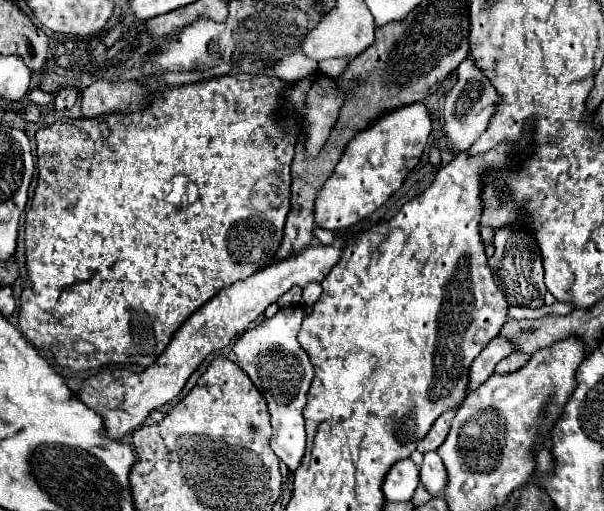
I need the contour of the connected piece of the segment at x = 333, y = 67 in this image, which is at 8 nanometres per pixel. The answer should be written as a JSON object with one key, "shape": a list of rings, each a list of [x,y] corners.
{"shape":[[[338,58],[338,60],[322,60],[320,64],[318,64],[318,70],[322,72],[326,72],[328,76],[334,76],[334,78],[338,78],[338,74],[342,74],[342,70],[346,70],[346,66],[348,66],[348,62],[350,62],[352,58]]]}

